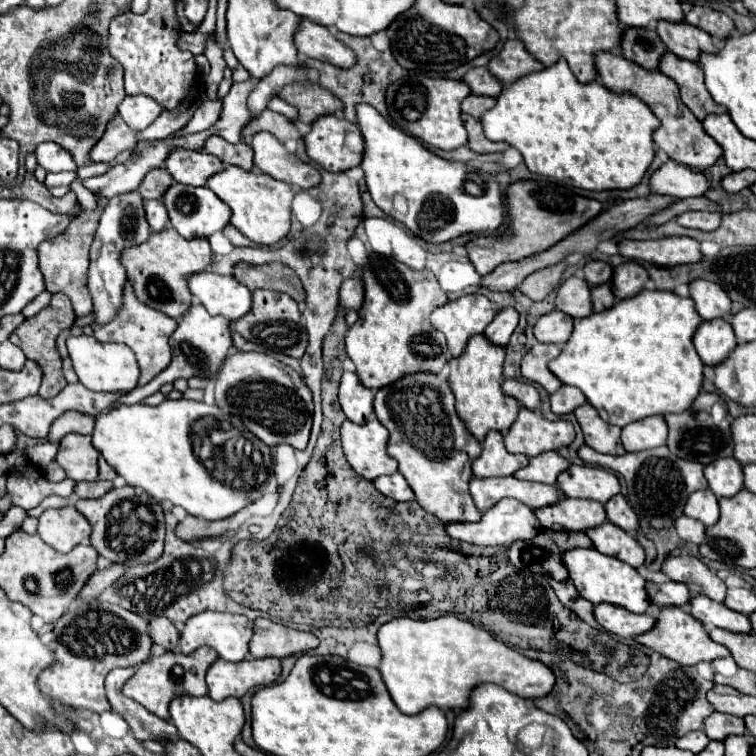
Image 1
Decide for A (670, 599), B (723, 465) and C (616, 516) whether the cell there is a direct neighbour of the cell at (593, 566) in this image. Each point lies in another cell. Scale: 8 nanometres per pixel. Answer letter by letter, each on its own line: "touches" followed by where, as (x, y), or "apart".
A: touches (647, 593)
B: apart
C: apart

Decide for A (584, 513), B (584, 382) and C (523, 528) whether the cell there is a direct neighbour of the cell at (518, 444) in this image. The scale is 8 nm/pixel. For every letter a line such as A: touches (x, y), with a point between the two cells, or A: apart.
A: apart
B: apart
C: apart

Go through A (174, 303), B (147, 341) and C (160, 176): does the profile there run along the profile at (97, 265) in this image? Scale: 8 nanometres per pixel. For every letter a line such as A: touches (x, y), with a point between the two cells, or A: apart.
A: touches (129, 247)
B: touches (120, 306)
C: touches (140, 194)

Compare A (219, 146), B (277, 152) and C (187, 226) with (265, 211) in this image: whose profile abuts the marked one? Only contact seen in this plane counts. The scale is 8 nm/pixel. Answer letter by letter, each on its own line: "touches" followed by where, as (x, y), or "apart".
A: touches (240, 167)
B: touches (275, 178)
C: touches (222, 201)

